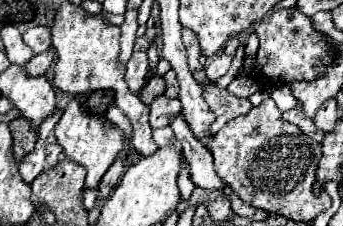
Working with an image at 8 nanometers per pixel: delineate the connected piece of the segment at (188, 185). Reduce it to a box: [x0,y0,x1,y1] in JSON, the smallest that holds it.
[178,155,195,199]

